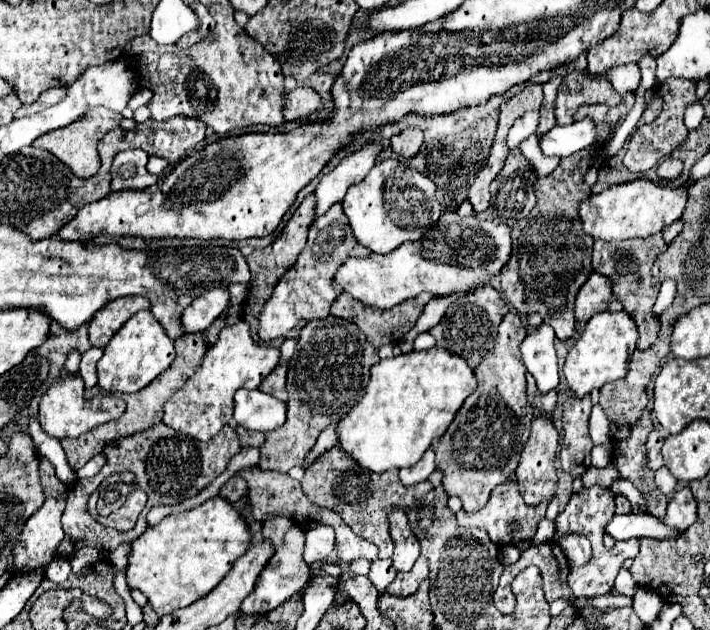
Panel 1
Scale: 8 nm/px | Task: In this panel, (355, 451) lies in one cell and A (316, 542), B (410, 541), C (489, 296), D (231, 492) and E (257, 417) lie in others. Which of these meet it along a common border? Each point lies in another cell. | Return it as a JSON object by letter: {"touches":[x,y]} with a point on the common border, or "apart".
{"A":"apart","B":"apart","C":{"touches":[456,354]},"D":"apart","E":"apart"}

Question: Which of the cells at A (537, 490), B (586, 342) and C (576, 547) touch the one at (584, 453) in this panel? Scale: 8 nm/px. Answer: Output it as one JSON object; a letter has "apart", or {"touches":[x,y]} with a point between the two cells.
{"A":{"touches":[557,453]},"B":{"touches":[579,396]},"C":"apart"}

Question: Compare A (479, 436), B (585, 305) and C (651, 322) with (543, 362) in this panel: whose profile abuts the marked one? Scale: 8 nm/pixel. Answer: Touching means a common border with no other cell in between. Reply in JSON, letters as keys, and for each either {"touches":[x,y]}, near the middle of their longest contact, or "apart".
{"A":{"touches":[521,354]},"B":"apart","C":"apart"}

